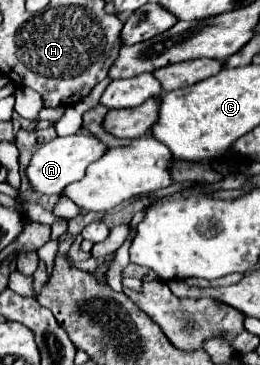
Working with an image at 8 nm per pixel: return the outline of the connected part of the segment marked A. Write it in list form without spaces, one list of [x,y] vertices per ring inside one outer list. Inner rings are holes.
[[[72,134],[72,136],[64,136],[64,138],[54,138],[48,144],[40,146],[40,150],[34,154],[34,158],[30,160],[30,166],[26,168],[26,176],[32,184],[32,188],[40,194],[62,194],[62,190],[80,180],[86,172],[86,168],[96,162],[98,158],[102,158],[106,154],[108,146],[104,142],[100,142],[96,136],[92,134]]]

